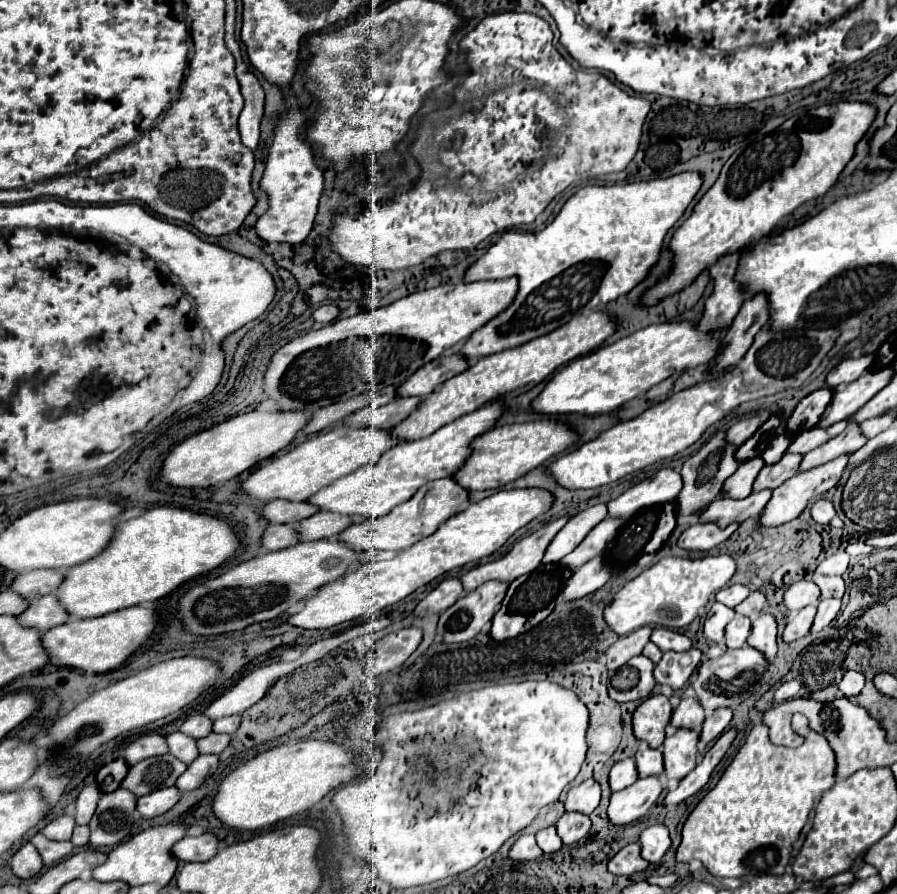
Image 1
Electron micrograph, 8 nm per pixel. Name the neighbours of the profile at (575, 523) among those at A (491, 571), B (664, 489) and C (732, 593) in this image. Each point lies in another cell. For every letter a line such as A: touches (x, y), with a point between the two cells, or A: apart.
A: touches (553, 539)
B: touches (607, 509)
C: apart

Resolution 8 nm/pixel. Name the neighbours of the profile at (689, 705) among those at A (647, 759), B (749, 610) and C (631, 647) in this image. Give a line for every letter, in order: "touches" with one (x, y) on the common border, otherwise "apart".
A: apart
B: apart
C: apart

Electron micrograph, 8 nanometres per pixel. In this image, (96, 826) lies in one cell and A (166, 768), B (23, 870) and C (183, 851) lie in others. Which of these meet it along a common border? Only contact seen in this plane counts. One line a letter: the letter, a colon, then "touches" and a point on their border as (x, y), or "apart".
A: touches (128, 790)
B: apart
C: apart

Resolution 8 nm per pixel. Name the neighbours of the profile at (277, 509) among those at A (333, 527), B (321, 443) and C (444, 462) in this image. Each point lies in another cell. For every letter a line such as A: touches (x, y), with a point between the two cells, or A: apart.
A: touches (307, 517)
B: touches (283, 500)
C: touches (311, 505)

